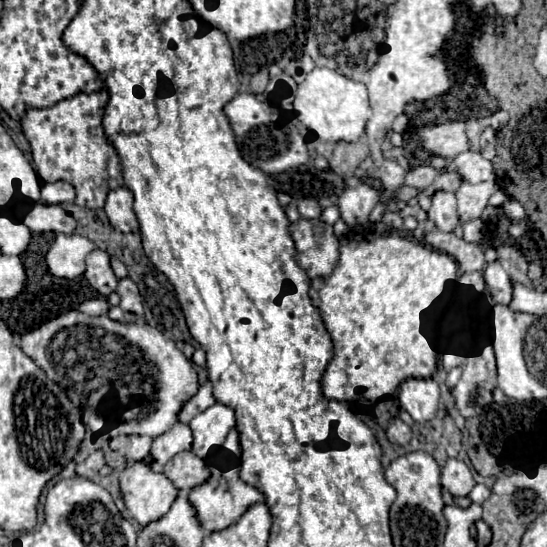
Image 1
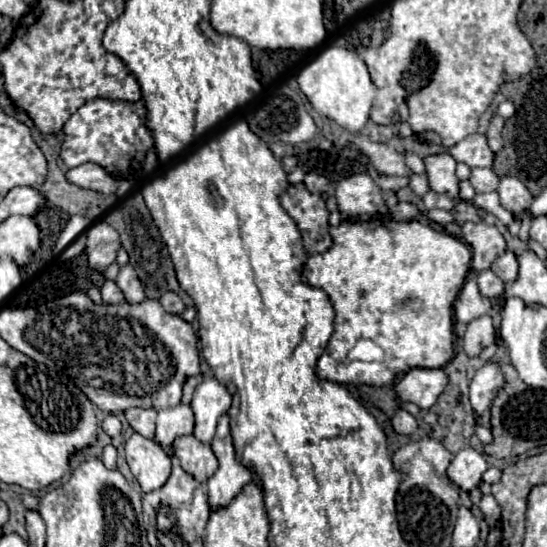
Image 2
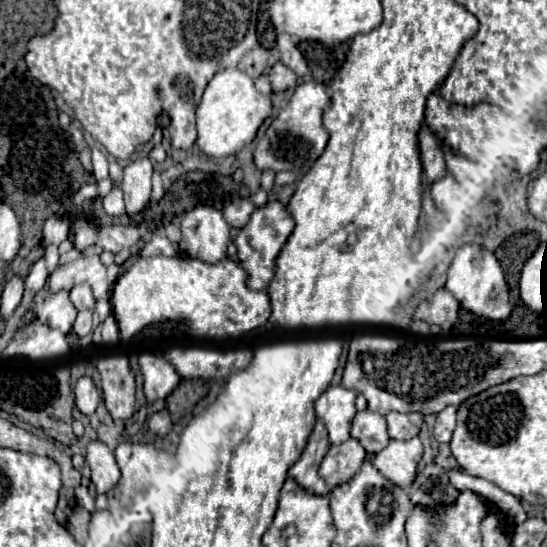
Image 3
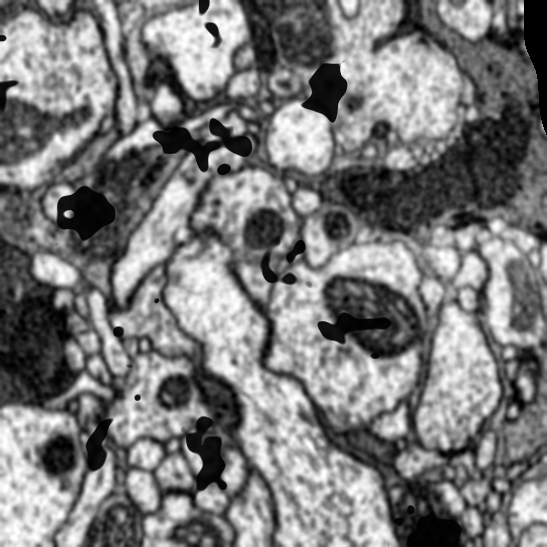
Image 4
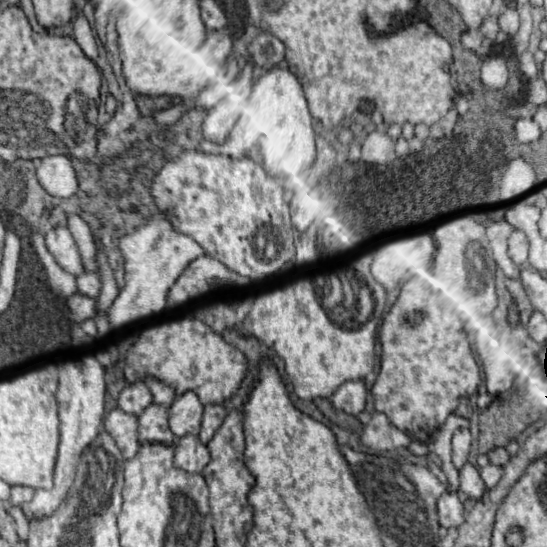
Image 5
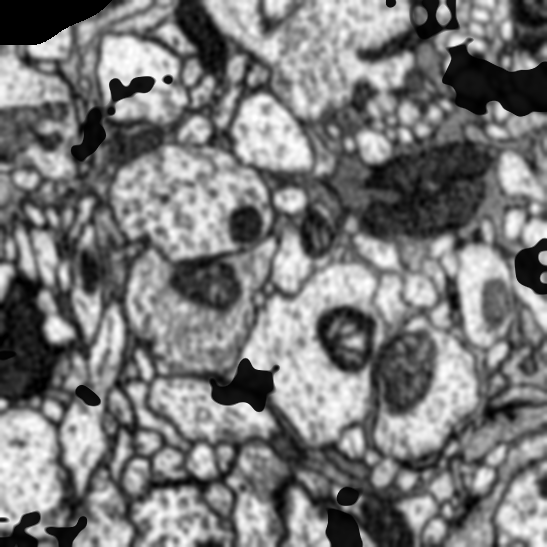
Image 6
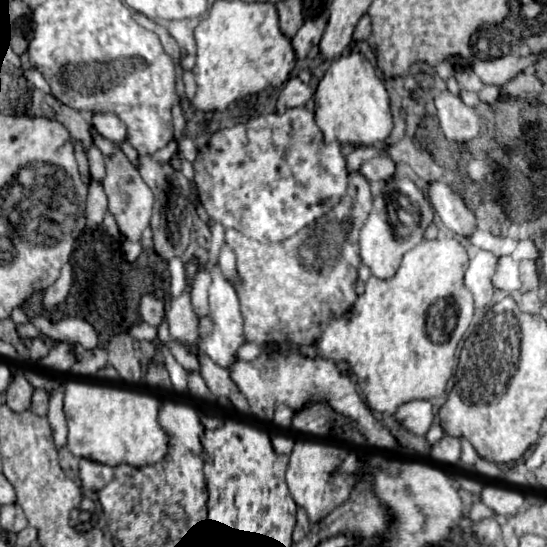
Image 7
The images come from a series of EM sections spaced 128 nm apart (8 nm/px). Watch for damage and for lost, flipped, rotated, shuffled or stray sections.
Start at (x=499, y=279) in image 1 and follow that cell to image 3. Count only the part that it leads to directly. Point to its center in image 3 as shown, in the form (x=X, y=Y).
(x=82, y=296)

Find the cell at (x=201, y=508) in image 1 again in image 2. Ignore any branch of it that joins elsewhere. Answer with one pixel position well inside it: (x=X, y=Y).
(x=223, y=487)

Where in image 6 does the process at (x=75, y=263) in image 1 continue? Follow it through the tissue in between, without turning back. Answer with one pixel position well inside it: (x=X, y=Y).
(x=45, y=241)

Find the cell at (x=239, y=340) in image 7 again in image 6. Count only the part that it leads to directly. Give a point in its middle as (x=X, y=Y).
(x=141, y=351)

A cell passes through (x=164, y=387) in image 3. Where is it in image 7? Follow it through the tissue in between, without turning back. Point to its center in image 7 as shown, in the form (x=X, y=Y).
(x=416, y=416)

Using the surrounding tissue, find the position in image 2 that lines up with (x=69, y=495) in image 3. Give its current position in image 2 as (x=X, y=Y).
(x=506, y=508)

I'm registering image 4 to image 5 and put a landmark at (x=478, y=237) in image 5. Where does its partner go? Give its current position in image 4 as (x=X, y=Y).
(x=519, y=256)

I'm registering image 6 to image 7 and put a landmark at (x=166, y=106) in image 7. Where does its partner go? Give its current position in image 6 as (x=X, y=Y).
(x=69, y=140)

